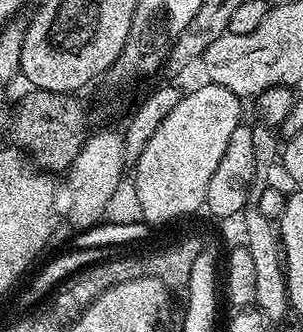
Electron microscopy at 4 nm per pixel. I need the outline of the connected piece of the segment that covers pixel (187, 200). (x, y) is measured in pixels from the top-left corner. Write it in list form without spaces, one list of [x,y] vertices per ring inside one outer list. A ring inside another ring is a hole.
[[[202,83],[192,93],[184,92],[179,102],[162,120],[133,168],[142,220],[175,221],[186,213],[204,208],[209,179],[217,162],[225,155],[229,135],[241,124],[244,102],[233,91],[220,85]]]

